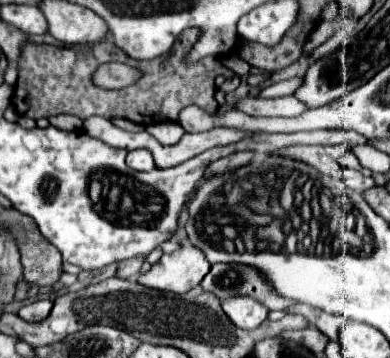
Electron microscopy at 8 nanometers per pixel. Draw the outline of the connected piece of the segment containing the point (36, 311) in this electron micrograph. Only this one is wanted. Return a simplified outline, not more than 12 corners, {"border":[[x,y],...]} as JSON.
{"border":[[50,299],[20,307],[24,321],[42,321],[52,309]]}

